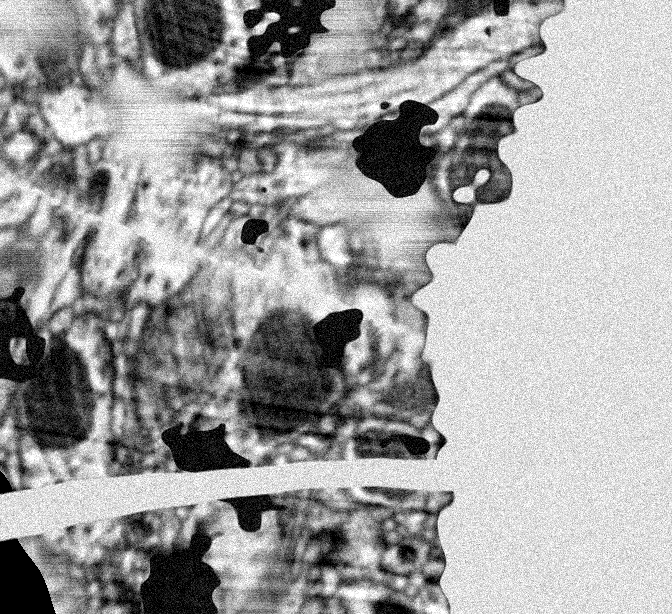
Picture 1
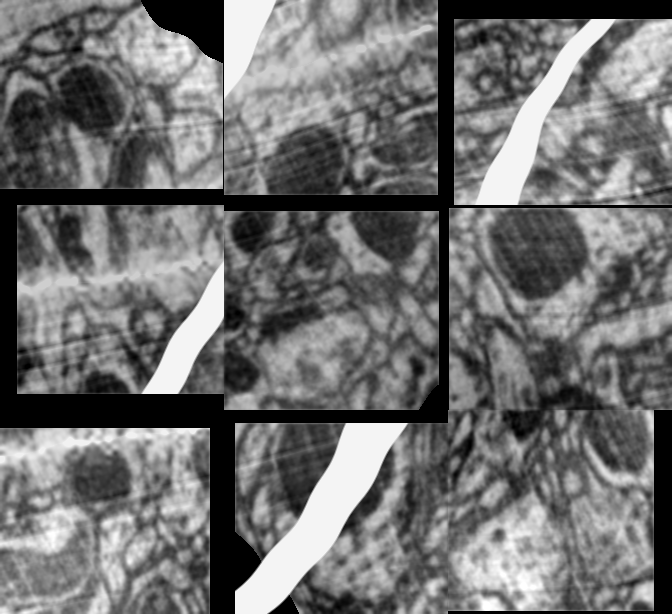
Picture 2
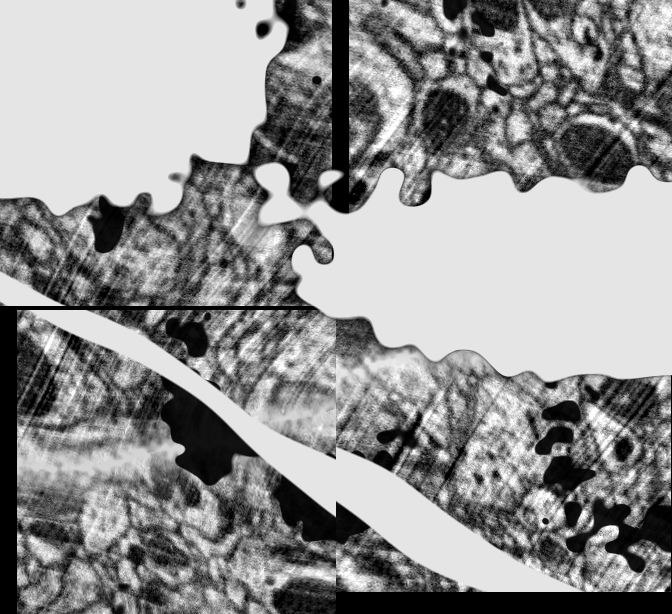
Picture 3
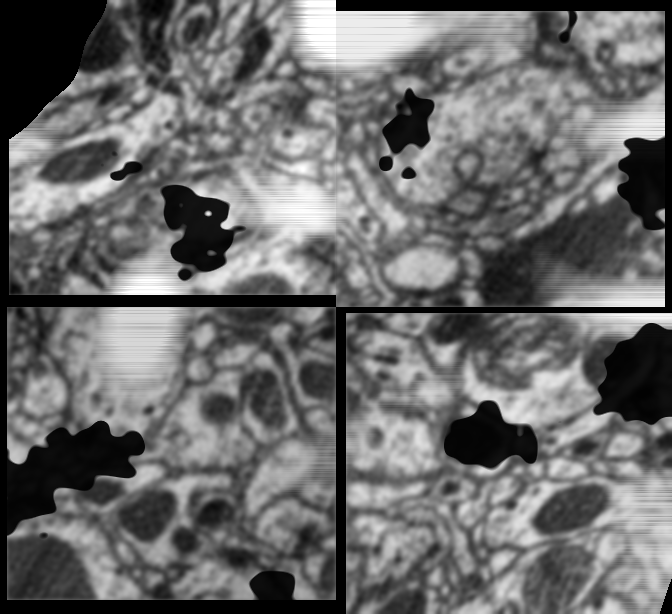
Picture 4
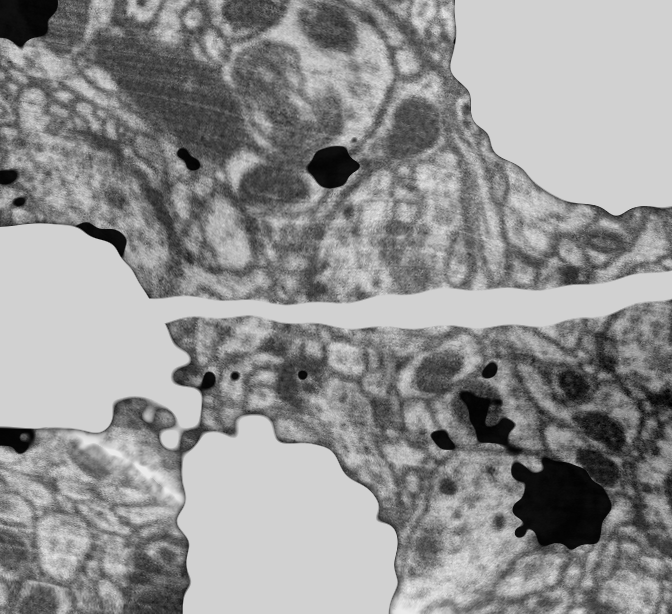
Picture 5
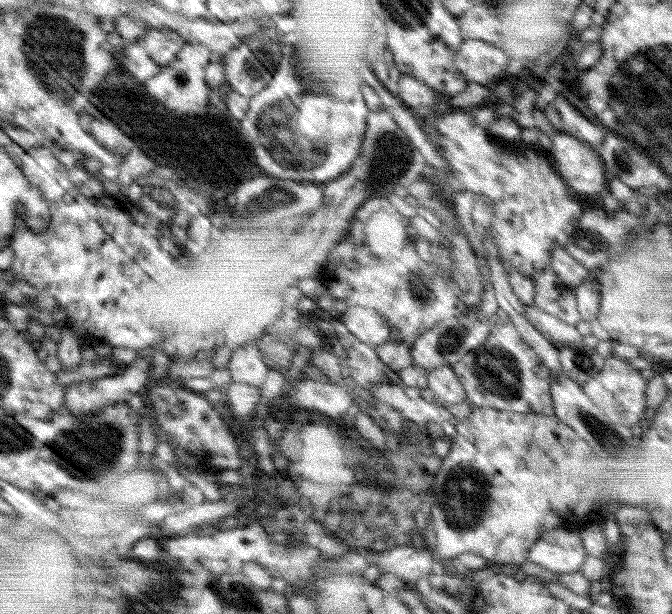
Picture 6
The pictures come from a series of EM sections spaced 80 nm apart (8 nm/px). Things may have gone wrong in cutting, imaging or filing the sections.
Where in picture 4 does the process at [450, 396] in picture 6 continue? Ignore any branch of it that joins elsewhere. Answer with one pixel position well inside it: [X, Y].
[239, 354]

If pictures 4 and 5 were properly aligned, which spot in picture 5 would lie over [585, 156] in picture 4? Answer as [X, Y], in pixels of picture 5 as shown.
[82, 101]

